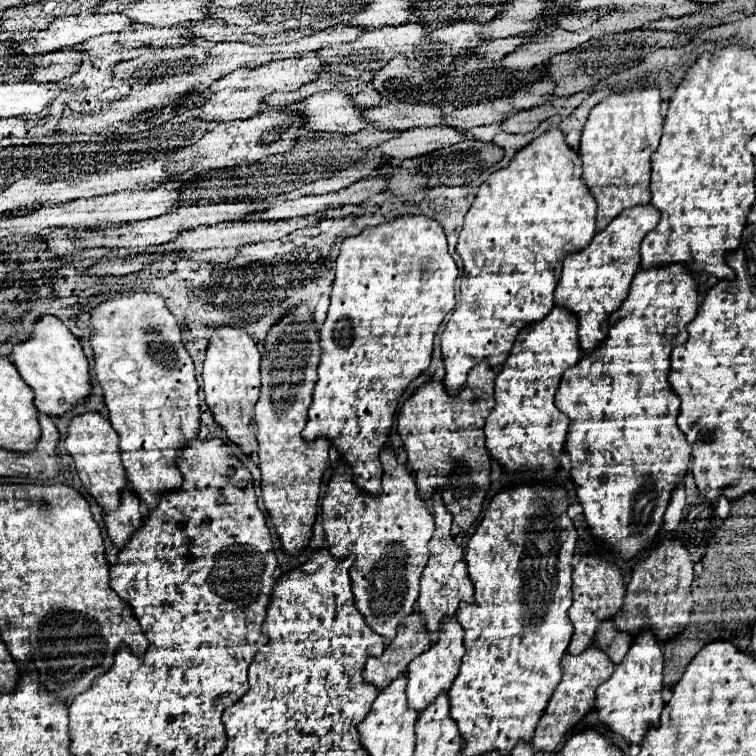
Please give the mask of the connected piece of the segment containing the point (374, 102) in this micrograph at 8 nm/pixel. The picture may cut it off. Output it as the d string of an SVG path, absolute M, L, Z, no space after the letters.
M365 88L363 92L359 92L357 96L353 96L355 102L359 106L365 106L365 108L371 108L371 106L379 106L379 100L381 100L381 94L373 88Z

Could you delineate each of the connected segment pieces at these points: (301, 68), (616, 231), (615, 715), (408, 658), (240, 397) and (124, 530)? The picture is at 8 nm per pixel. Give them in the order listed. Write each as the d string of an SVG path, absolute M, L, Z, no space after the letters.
M305 56L305 58L289 58L289 60L279 60L279 62L269 62L259 68L239 68L225 78L217 80L211 84L209 90L203 92L205 104L199 108L199 116L203 120L211 122L229 122L229 120L247 120L253 118L261 112L261 104L271 92L293 92L301 88L303 84L309 84L317 80L323 74L323 68L329 62L319 60L317 56Z
M651 204L627 208L603 232L597 232L585 250L569 254L565 258L563 274L555 288L555 304L561 308L565 306L565 310L577 316L579 348L585 354L591 354L595 348L599 348L609 334L609 326L605 322L611 312L615 312L627 298L631 280L641 264L641 240L651 230L655 230L657 222L659 214L657 210L653 210Z
M651 630L641 632L631 648L627 658L615 668L613 676L597 688L597 714L599 722L607 726L613 734L619 734L627 744L641 744L647 730L659 724L663 710L663 652L661 644Z
M413 612L409 618L405 618L397 638L386 647L381 658L369 658L363 670L363 678L377 690L385 690L395 678L407 672L407 666L414 658L429 648L431 640L423 628L421 614Z
M221 326L213 330L213 338L209 342L207 358L203 364L205 400L215 422L225 430L229 442L237 444L247 456L257 452L253 406L259 400L259 388L261 388L259 364L261 364L259 348L253 342L253 338L247 336L245 328Z
M125 490L119 508L113 514L105 514L107 534L113 540L113 544L121 550L131 540L131 536L141 528L141 524L143 524L141 502L131 490Z

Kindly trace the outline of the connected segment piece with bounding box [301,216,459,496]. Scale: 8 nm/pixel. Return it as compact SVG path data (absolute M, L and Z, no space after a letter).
M403 216L343 240L337 258L337 276L331 290L329 314L319 330L319 380L309 408L309 422L301 436L305 442L327 438L337 448L343 462L353 470L353 482L357 482L357 488L365 494L381 494L383 468L379 452L389 440L393 414L401 394L429 368L433 338L443 318L455 306L457 276L459 270L447 252L445 232L437 220L427 216Z

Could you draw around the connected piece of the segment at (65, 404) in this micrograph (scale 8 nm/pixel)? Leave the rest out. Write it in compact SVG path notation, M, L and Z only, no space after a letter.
M45 316L35 324L33 336L27 342L15 344L11 354L13 364L17 366L21 378L35 392L35 406L41 414L63 416L91 396L91 376L89 362L83 354L79 340L67 330L63 322L55 316Z

